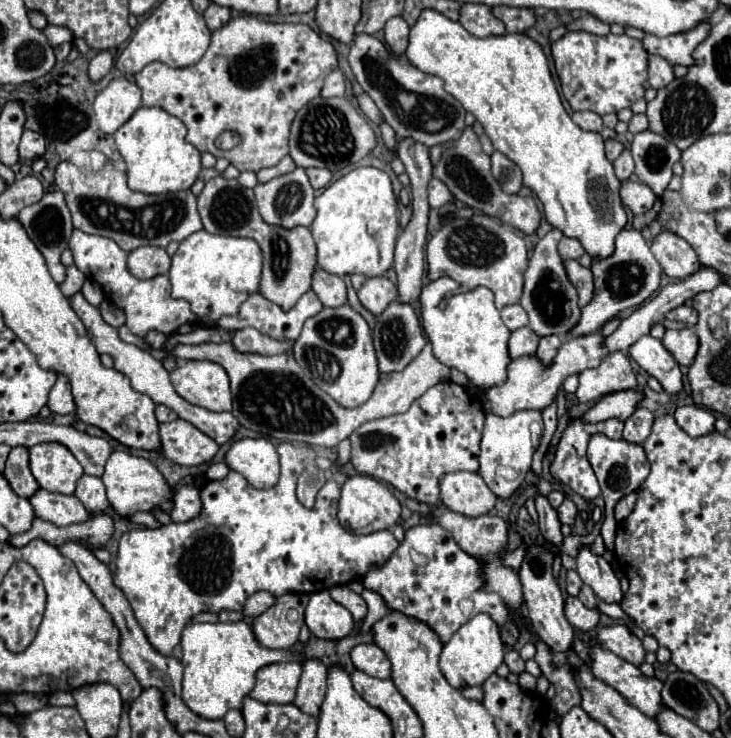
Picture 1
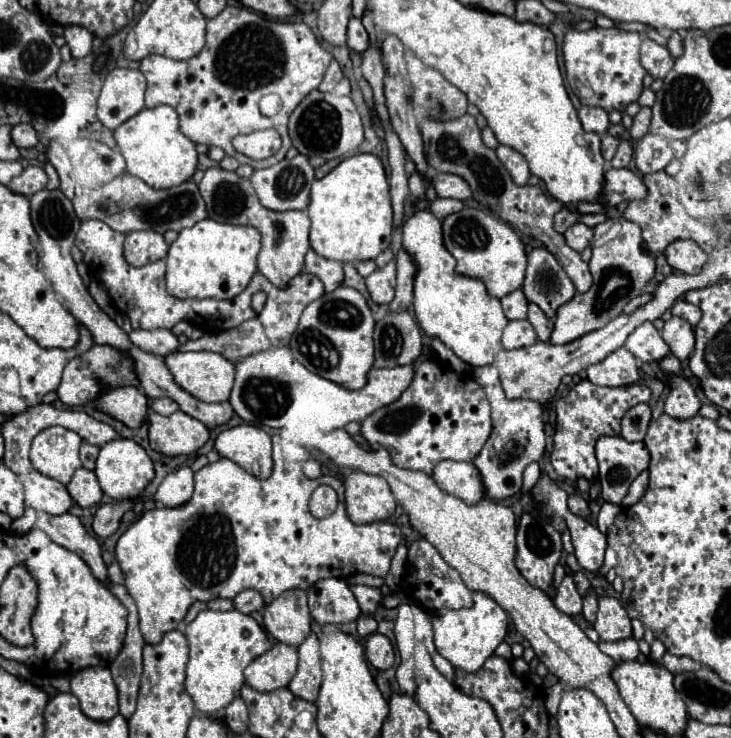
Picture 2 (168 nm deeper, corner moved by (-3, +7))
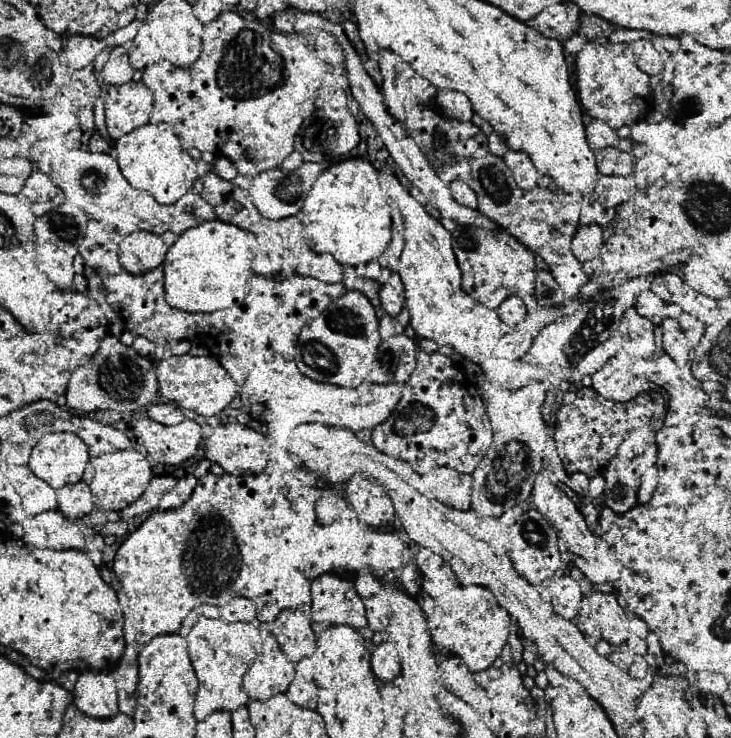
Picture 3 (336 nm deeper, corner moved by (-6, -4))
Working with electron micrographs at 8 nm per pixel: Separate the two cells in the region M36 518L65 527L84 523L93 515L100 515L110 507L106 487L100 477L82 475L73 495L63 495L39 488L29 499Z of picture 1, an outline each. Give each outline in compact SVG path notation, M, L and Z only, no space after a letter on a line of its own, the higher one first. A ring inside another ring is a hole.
M86 474L82 475L77 483L74 495L85 505L85 508L92 516L104 513L105 509L110 507L106 487L100 477Z
M39 488L29 501L33 505L36 518L53 523L57 527L84 523L92 517L74 494L63 495Z

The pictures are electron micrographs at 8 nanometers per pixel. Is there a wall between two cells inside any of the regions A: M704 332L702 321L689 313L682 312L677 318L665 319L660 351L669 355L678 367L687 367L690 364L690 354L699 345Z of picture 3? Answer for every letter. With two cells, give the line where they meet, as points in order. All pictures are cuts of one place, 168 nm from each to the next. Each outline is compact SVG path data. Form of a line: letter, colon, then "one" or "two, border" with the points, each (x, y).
A: two, border (677, 318), (686, 341), (692, 349)

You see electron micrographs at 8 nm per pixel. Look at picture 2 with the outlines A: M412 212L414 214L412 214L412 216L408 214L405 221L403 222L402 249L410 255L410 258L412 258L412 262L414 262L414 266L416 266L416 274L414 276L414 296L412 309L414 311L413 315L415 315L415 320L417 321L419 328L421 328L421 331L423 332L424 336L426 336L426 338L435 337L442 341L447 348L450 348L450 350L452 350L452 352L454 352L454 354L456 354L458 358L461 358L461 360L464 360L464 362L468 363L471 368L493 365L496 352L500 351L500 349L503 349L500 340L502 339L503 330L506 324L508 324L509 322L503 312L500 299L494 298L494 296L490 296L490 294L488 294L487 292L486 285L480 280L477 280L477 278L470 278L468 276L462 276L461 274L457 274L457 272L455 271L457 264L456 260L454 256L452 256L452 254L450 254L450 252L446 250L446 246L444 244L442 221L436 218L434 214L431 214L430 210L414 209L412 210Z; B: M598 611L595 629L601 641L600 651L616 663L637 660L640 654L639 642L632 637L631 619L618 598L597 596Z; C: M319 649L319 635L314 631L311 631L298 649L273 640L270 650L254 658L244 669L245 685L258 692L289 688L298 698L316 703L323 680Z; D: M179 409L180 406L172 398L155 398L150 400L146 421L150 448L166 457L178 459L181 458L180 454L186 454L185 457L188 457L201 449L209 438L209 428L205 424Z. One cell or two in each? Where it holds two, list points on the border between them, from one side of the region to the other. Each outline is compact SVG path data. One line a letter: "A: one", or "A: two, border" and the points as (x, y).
A: one
B: two, border (631, 637), (624, 637), (616, 641), (601, 641)
C: two, border (297, 649), (297, 666), (287, 687)
D: two, border (178, 410), (167, 415), (149, 411)

